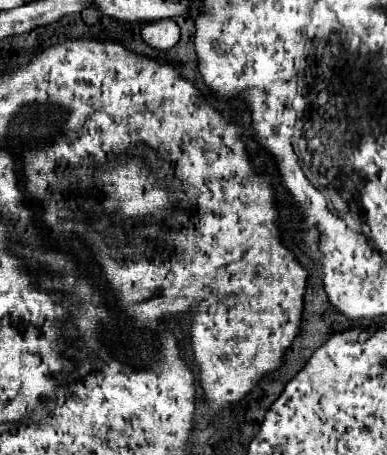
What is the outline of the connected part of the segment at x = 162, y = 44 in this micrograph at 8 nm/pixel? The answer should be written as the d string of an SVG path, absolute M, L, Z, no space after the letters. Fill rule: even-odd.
M153 20L141 30L141 38L155 50L169 50L179 42L179 26L175 20Z

